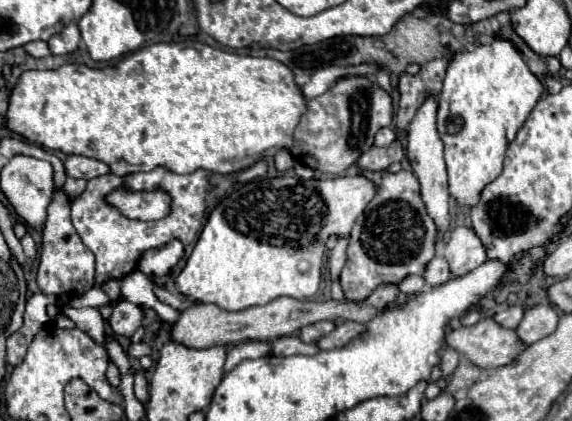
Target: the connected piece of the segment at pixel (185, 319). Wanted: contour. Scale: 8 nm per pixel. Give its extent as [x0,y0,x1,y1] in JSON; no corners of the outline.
[171,285,399,349]

